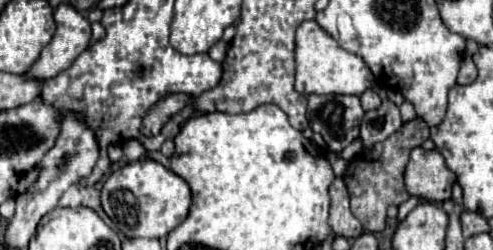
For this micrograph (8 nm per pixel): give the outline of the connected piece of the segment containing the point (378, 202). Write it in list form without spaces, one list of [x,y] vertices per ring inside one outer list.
[[[421,117],[403,123],[403,127],[393,133],[389,139],[373,145],[371,149],[365,149],[357,157],[353,157],[343,173],[343,181],[351,195],[351,213],[361,221],[363,229],[367,233],[377,233],[385,229],[387,221],[387,207],[395,205],[399,207],[409,199],[409,193],[403,183],[405,167],[409,163],[409,153],[413,147],[421,145],[425,139],[429,139],[429,125],[421,121]]]

